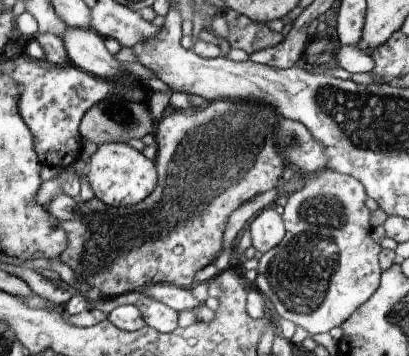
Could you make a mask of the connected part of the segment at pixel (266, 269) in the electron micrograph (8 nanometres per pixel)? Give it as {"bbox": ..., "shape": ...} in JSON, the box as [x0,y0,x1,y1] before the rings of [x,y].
{"bbox":[256,167,383,337],"shape":[[[326,167],[310,175],[301,190],[286,196],[287,204],[281,216],[287,233],[278,246],[265,252],[259,259],[256,288],[264,294],[268,304],[272,302],[280,318],[304,328],[310,337],[318,336],[335,326],[341,326],[376,292],[382,271],[379,254],[383,248],[372,240],[373,227],[369,222],[371,210],[365,204],[366,190],[353,176]]]}

